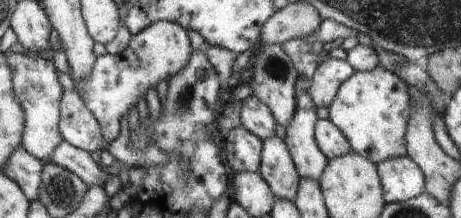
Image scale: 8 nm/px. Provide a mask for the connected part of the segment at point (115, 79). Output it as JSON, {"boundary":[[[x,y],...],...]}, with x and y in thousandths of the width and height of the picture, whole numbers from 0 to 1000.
{"boundary":[[[349,92],[286,161],[278,216],[262,248],[208,257],[202,326],[176,372],[176,399],[165,417],[210,546],[223,638],[236,661],[254,638],[265,537],[280,537],[284,491],[299,482],[321,408],[384,344],[414,271],[416,239],[403,133],[386,106]]]}

